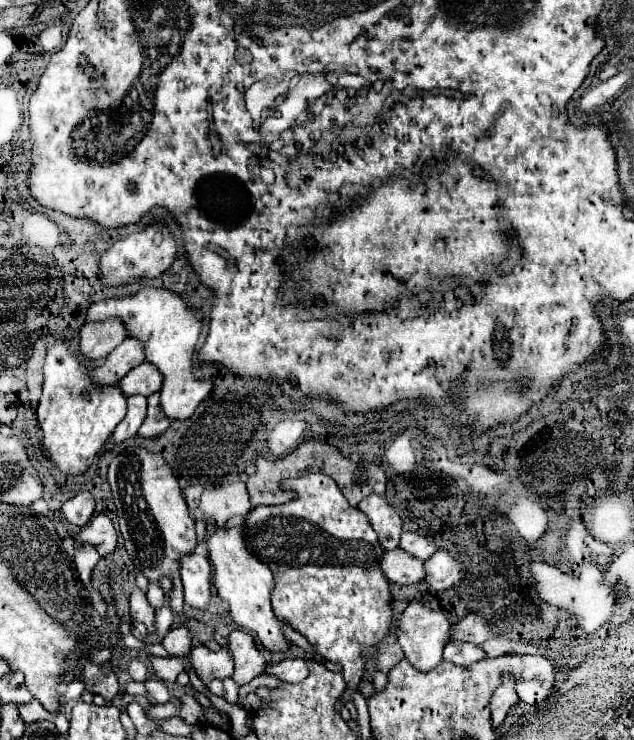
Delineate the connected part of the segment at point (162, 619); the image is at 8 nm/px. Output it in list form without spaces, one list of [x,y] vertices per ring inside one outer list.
[[[165,596],[165,604],[163,604],[163,608],[161,610],[157,610],[155,612],[155,618],[157,618],[157,636],[147,636],[147,644],[155,644],[155,642],[159,642],[163,636],[165,636],[165,632],[169,632],[169,628],[171,628],[171,624],[173,624],[173,612],[171,612],[171,608],[169,608],[169,598]]]

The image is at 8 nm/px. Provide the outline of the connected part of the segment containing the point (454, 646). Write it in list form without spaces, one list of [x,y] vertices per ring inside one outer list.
[[[449,642],[447,644],[447,660],[453,664],[469,666],[483,658],[485,658],[485,652],[475,644],[465,644],[465,642]]]

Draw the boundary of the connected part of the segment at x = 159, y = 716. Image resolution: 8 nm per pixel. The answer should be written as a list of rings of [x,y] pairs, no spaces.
[[[175,696],[167,702],[167,704],[157,704],[157,706],[149,706],[145,710],[145,714],[151,718],[151,720],[163,720],[163,718],[173,718],[179,714],[179,702],[175,700]]]

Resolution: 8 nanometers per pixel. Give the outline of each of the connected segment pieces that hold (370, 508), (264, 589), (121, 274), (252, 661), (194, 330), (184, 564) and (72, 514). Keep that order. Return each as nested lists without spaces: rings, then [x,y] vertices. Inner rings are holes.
[[[379,494],[367,496],[365,500],[359,502],[357,508],[367,516],[369,524],[371,524],[373,530],[377,532],[379,544],[381,544],[385,550],[397,548],[403,522],[401,522],[399,514],[395,512],[395,508],[387,504],[385,496],[379,496]]]
[[[213,528],[207,534],[207,552],[209,560],[213,564],[213,574],[215,574],[215,588],[221,600],[229,604],[229,614],[231,618],[241,626],[257,634],[259,642],[263,644],[265,650],[269,652],[287,652],[291,642],[283,634],[283,620],[279,620],[273,614],[271,608],[271,592],[275,588],[273,574],[269,566],[261,564],[257,558],[253,558],[243,544],[243,528]]]
[[[153,224],[141,232],[133,232],[123,240],[117,240],[99,260],[99,270],[97,276],[107,288],[131,284],[133,280],[139,278],[157,278],[161,276],[175,260],[177,252],[177,242],[171,238],[167,226],[163,224]]]
[[[233,630],[227,638],[227,648],[233,656],[233,680],[237,686],[245,686],[247,682],[251,682],[255,676],[259,676],[265,670],[265,658],[263,654],[257,650],[255,640],[249,632],[243,630]]]
[[[143,288],[127,298],[101,300],[89,306],[85,322],[103,322],[109,318],[119,318],[125,324],[127,334],[145,344],[145,360],[163,374],[159,394],[165,416],[169,420],[191,418],[195,408],[211,390],[211,382],[201,382],[191,372],[191,356],[201,332],[201,316],[195,310],[189,310],[177,294],[169,294],[161,288]]]
[[[189,554],[181,558],[181,580],[185,586],[185,604],[205,608],[211,598],[211,564],[205,556]]]
[[[79,492],[63,504],[65,518],[75,526],[85,526],[95,512],[95,500],[91,492]]]

